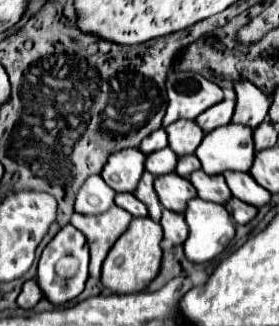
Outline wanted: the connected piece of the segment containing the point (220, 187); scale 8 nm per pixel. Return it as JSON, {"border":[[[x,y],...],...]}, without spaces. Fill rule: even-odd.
{"border":[[[202,169],[200,171],[194,171],[190,175],[190,181],[192,185],[196,187],[198,191],[198,197],[204,199],[204,201],[212,201],[212,203],[228,203],[228,199],[232,197],[226,181],[224,181],[224,175],[208,175],[204,173]]]}

